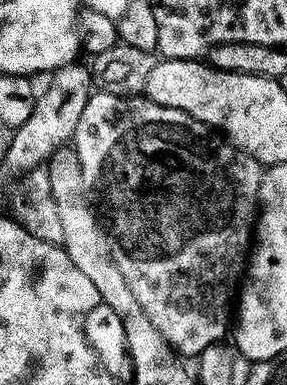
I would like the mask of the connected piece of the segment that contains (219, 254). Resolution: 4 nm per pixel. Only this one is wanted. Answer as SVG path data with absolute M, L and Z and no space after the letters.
M94 90L87 101L87 109L83 109L83 117L79 117L79 125L75 125L75 133L71 147L79 157L79 165L83 169L83 181L89 186L89 196L97 208L97 220L105 230L107 245L111 245L111 257L115 257L115 265L119 265L123 278L131 288L135 301L143 308L143 313L151 317L151 325L163 333L163 341L171 345L178 356L196 357L207 349L207 345L222 342L230 334L231 316L235 311L235 300L239 295L239 284L247 271L247 256L251 251L251 236L255 231L255 216L259 211L261 194L261 176L263 165L246 151L230 143L226 136L208 127L203 121L183 113L179 109L171 109L167 105L159 105L144 97L116 95L106 91Z

